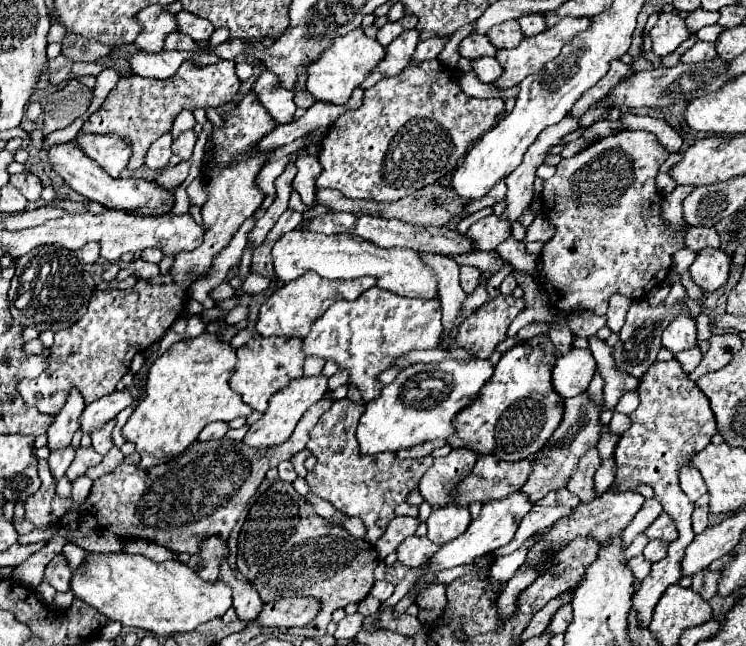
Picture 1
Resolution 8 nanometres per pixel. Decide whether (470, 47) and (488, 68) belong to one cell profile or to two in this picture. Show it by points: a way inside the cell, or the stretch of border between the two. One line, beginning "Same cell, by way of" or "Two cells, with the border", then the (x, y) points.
Two cells, with the border (472, 60), (484, 56), (495, 57)

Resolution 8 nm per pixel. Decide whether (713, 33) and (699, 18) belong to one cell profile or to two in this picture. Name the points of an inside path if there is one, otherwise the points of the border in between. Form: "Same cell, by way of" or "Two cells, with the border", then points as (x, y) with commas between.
Two cells, with the border (694, 33), (699, 31), (699, 29), (702, 29), (703, 27), (717, 24)

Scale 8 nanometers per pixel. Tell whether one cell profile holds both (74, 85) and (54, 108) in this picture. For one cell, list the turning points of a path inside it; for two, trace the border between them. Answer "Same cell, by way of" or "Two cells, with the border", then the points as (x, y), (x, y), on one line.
Same cell, by way of (62, 96)

